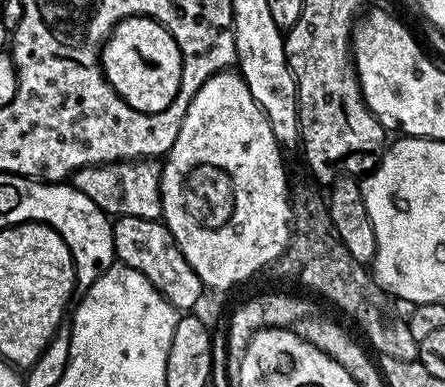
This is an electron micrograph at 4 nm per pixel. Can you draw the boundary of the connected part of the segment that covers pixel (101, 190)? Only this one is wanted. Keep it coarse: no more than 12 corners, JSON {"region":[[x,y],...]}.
{"region":[[116,160],[73,173],[110,218],[161,220],[161,164]]}

